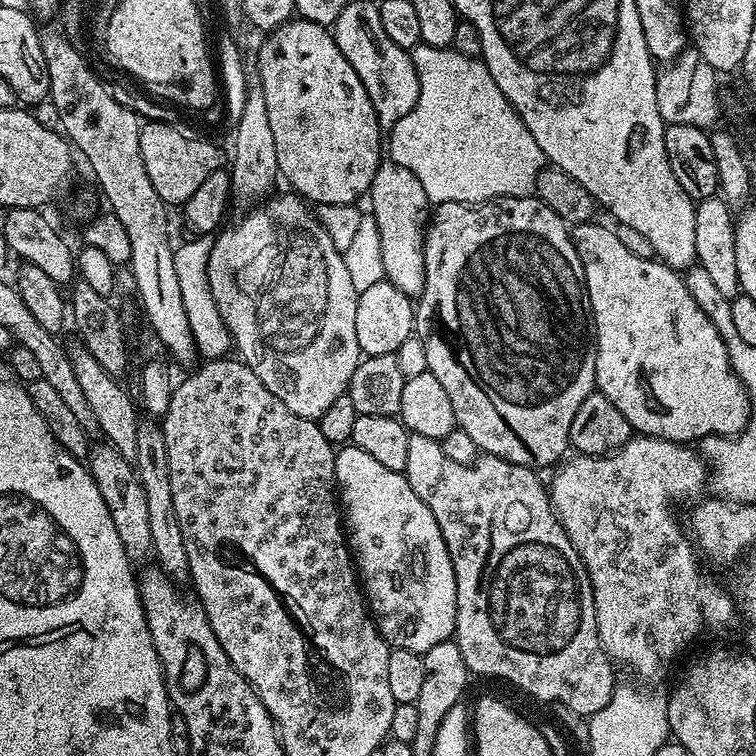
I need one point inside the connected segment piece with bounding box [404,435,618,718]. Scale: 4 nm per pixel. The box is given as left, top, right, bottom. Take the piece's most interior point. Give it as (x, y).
(524, 606)

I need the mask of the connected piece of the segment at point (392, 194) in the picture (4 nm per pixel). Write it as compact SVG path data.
M391 158L381 159L374 174L370 189L372 214L381 235L382 266L384 279L388 280L402 294L418 298L426 282L426 262L424 261L424 237L430 219L430 201L422 182L406 166L398 166Z

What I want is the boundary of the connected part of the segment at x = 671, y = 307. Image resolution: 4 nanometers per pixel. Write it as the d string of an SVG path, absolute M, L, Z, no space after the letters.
M596 223L578 224L571 229L572 241L582 262L582 274L592 307L592 322L596 333L596 388L606 398L610 398L614 406L618 406L618 411L626 417L626 422L630 422L633 433L641 436L653 436L675 444L691 445L693 442L703 440L705 436L736 436L739 432L743 432L750 418L748 391L740 381L739 375L730 366L730 358L726 354L723 338L718 334L714 322L710 322L710 318L702 314L702 306L694 302L692 292L684 285L683 275L677 269L663 264L661 260L637 258L631 250L626 250L626 246L622 246L622 242L618 242L615 231L611 227L603 228Z

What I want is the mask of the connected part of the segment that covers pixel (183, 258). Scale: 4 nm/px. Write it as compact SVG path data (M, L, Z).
M200 234L191 238L192 240L180 246L178 244L173 249L174 270L177 273L178 286L181 287L182 302L190 321L191 333L194 334L197 353L206 360L221 359L231 351L232 343L228 327L225 326L218 312L213 292L209 288L209 258L214 238L208 234Z

